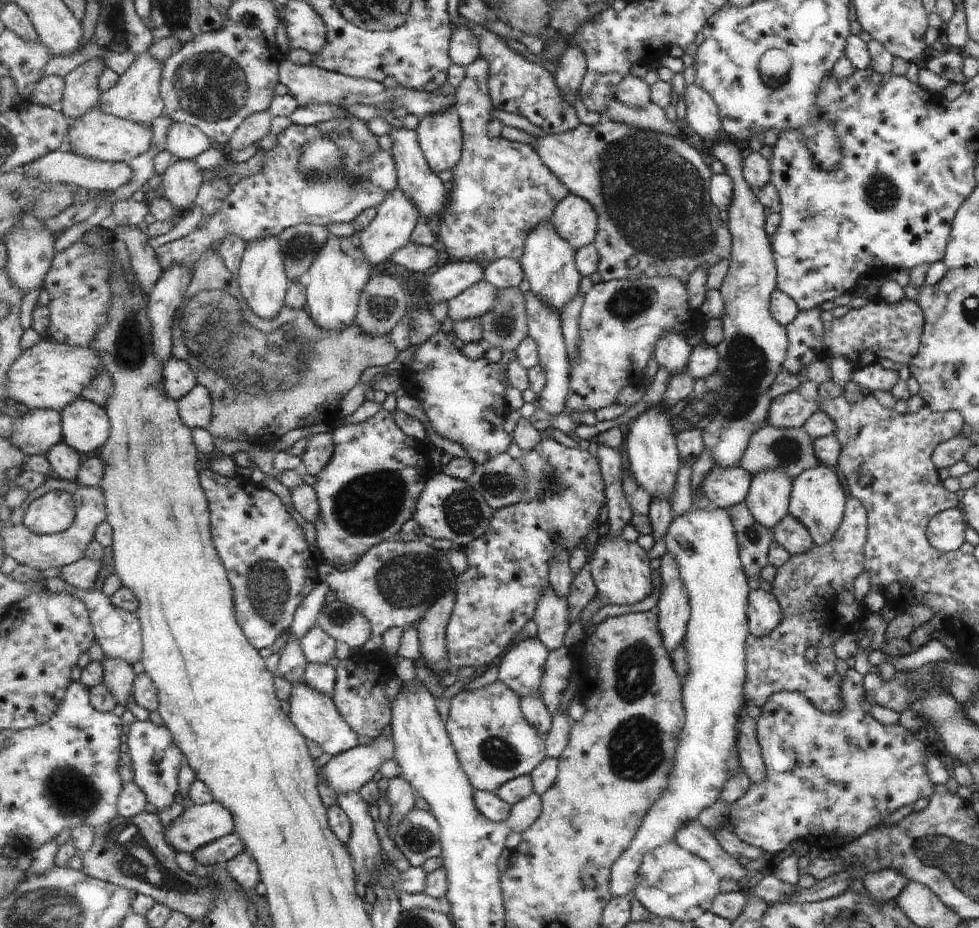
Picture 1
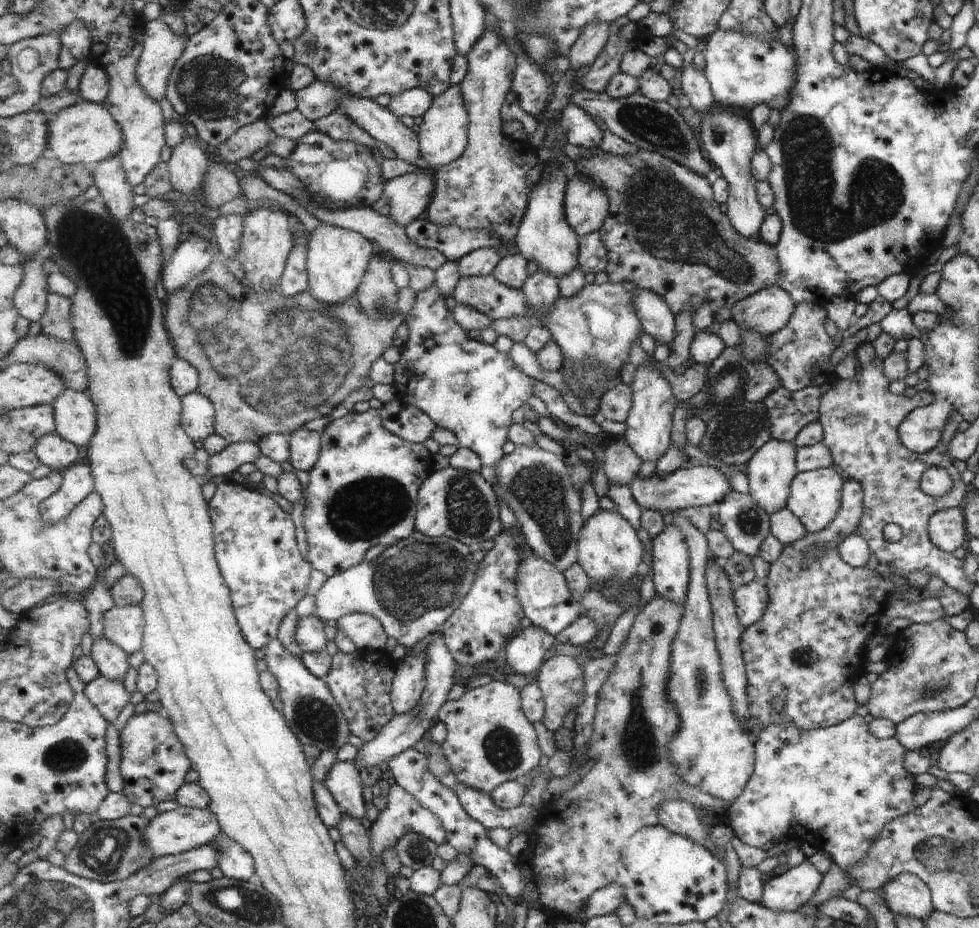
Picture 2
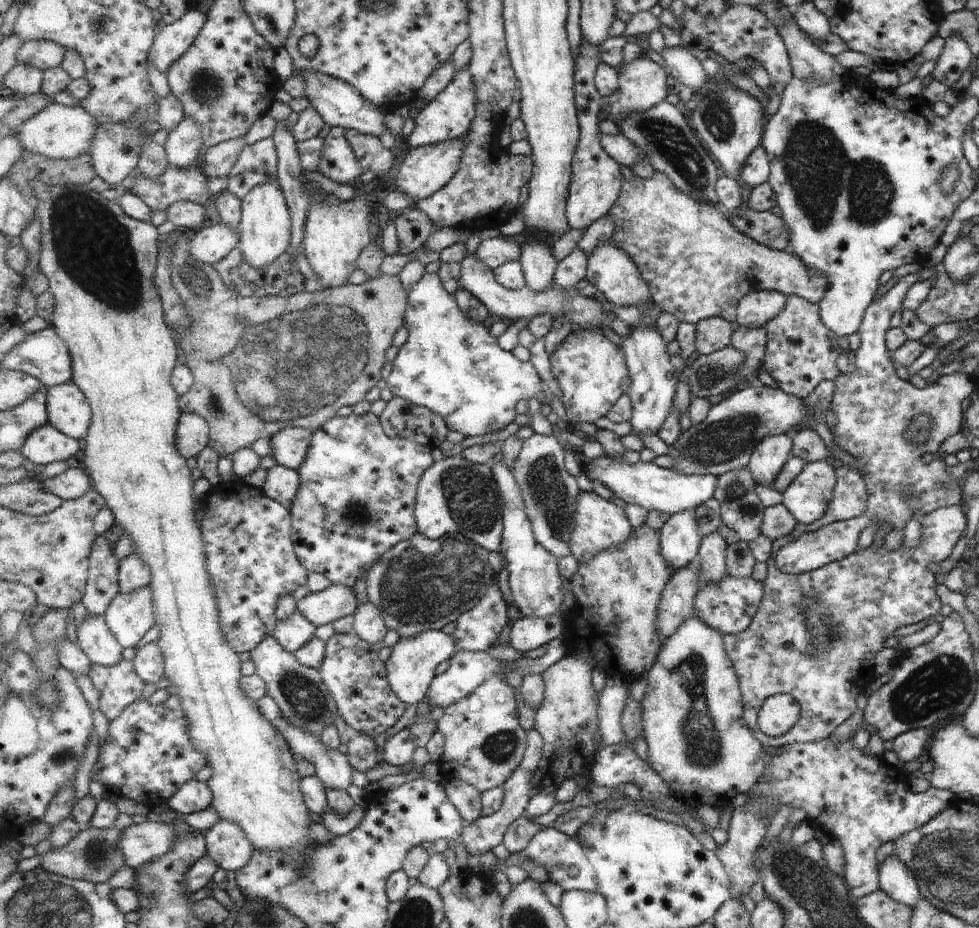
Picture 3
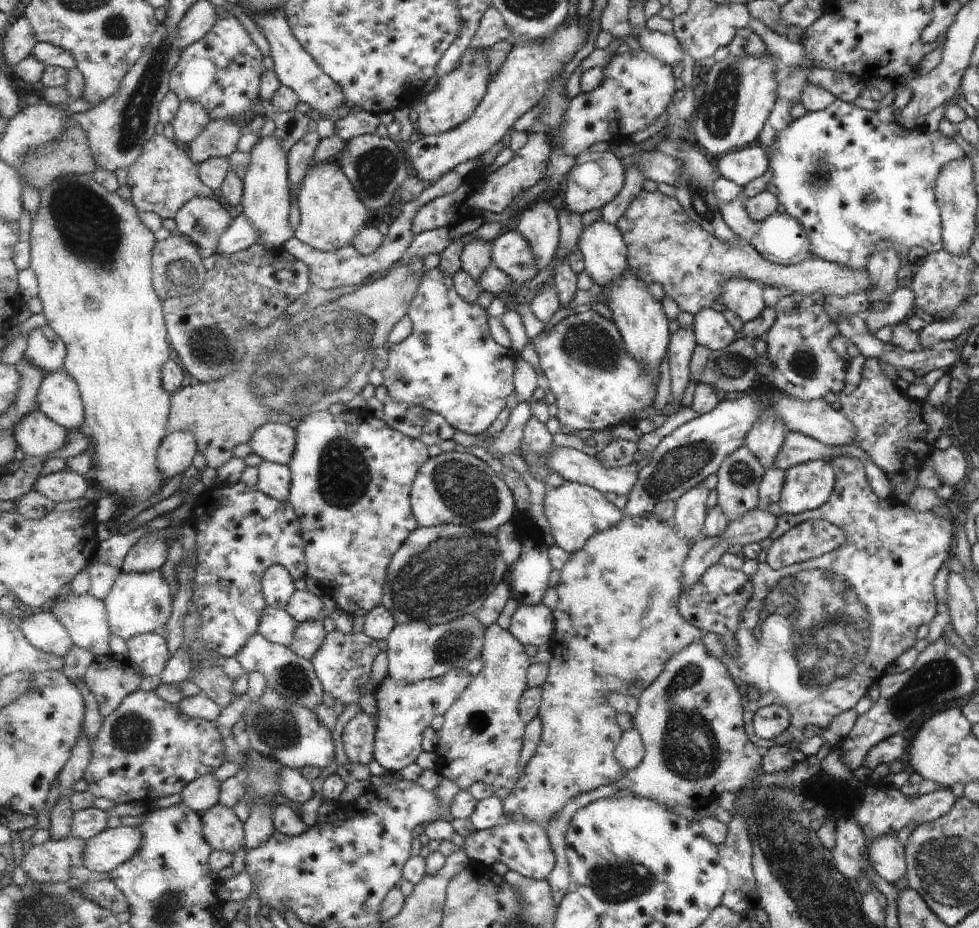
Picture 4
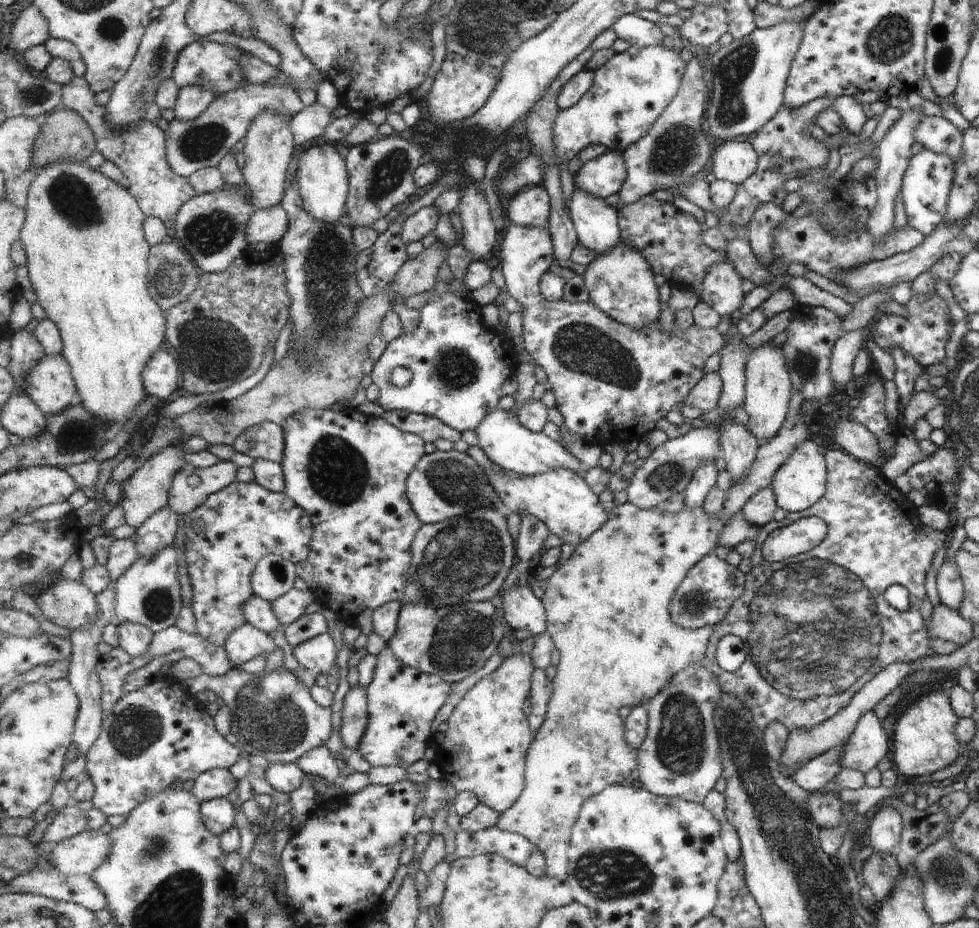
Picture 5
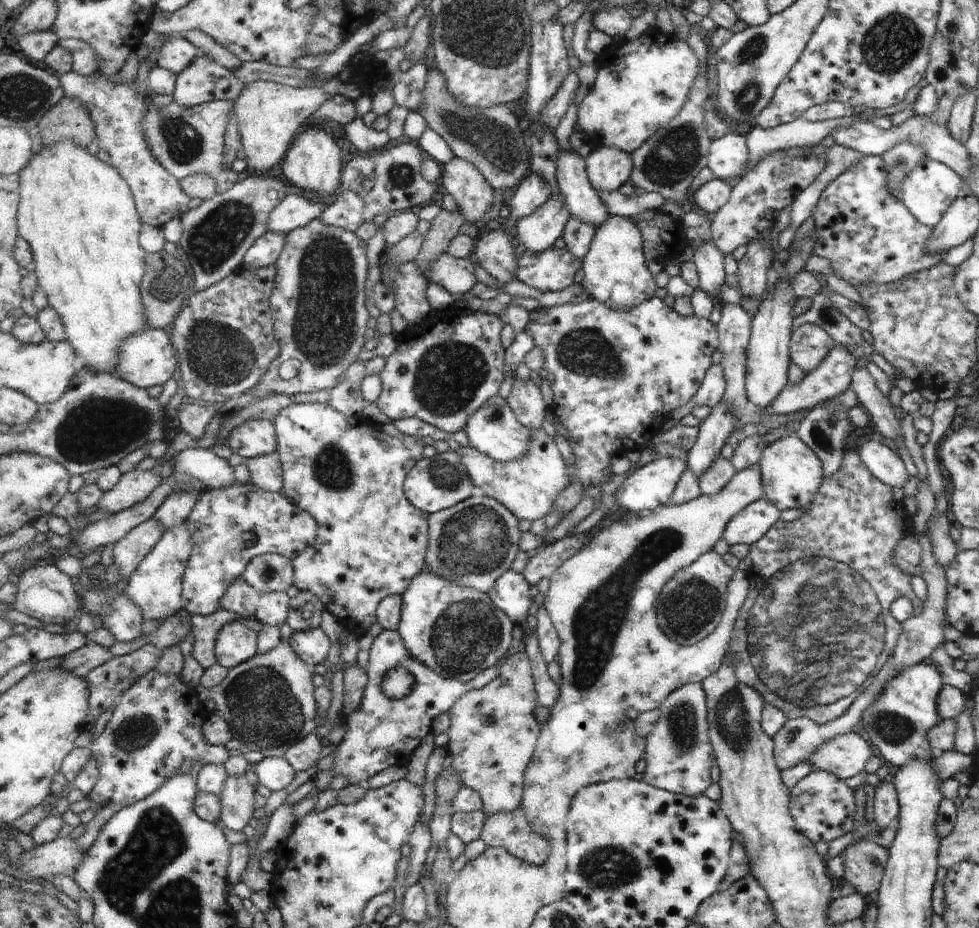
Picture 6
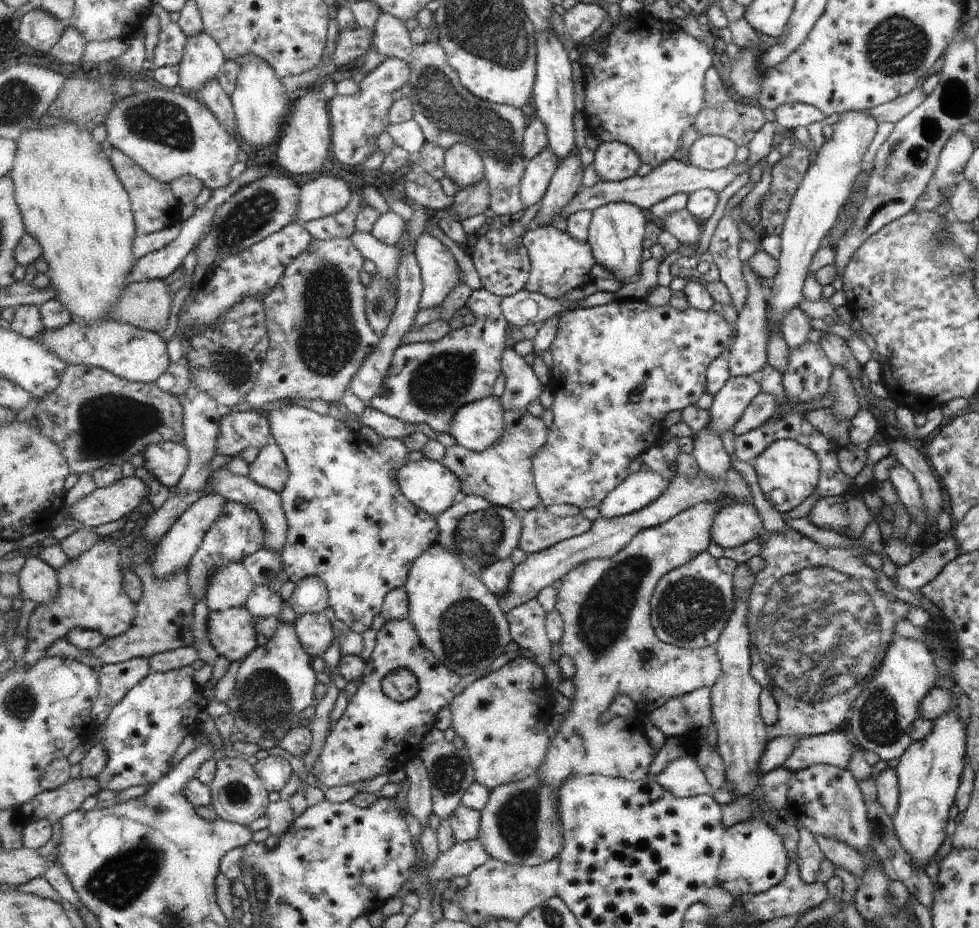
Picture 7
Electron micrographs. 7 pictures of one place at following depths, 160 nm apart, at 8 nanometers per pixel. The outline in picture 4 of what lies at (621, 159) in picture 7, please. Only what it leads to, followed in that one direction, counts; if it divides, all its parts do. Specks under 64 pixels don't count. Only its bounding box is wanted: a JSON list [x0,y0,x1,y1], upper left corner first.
[564,151,626,214]

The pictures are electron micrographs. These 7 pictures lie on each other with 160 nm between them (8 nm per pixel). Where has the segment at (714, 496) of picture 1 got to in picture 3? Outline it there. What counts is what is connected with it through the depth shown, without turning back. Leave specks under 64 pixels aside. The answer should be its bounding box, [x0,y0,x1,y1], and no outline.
[582,458,719,516]

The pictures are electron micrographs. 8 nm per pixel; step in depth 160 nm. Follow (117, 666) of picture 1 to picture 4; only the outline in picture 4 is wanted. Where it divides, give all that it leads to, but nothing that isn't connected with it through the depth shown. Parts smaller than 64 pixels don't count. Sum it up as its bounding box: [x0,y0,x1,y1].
[50,592,113,655]

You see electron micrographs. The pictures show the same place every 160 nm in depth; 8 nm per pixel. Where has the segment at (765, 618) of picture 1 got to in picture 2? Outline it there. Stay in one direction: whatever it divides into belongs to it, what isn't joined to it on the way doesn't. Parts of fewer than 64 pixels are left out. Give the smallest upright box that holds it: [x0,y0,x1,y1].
[734,582,770,627]

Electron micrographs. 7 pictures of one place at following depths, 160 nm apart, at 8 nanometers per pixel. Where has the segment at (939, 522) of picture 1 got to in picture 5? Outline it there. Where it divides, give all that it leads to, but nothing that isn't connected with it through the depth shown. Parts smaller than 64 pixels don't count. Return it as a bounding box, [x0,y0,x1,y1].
[704,446,948,730]

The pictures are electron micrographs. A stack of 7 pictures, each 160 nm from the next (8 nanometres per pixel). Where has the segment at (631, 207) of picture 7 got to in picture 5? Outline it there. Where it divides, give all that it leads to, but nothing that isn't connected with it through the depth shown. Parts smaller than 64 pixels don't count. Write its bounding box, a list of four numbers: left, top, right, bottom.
[583,240,662,329]

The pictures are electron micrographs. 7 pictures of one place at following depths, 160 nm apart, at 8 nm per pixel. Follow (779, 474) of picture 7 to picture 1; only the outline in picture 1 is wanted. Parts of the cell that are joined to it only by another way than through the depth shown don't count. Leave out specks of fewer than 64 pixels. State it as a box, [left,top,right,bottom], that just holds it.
[789,465,844,546]

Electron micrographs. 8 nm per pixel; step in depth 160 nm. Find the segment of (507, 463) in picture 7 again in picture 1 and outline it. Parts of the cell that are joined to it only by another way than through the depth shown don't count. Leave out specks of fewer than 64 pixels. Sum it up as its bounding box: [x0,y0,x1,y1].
[586,533,653,605]

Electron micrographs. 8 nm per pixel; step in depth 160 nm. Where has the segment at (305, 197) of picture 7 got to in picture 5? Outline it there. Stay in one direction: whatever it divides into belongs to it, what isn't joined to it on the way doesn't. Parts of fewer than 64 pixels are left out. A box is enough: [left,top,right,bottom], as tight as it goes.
[248,204,289,247]

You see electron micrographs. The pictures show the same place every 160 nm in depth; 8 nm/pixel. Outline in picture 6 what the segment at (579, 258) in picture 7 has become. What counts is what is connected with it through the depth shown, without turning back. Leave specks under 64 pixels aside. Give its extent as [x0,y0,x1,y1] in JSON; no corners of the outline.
[517,248,583,292]

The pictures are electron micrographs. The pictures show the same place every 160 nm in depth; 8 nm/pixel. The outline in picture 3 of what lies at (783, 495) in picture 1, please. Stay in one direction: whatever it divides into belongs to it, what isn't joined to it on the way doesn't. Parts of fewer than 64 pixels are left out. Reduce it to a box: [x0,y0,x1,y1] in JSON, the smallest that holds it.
[750,434,791,488]

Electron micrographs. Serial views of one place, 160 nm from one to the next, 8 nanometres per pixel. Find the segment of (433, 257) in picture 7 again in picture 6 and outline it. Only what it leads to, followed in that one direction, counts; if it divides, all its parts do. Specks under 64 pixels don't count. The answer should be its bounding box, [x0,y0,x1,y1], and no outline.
[425,254,479,297]

